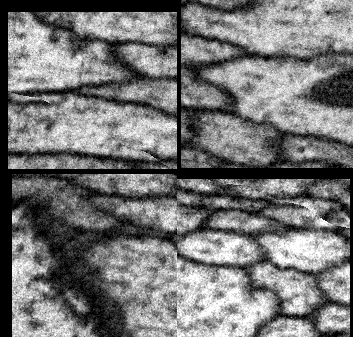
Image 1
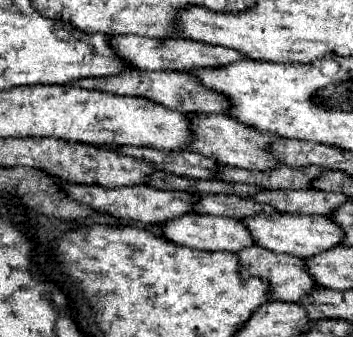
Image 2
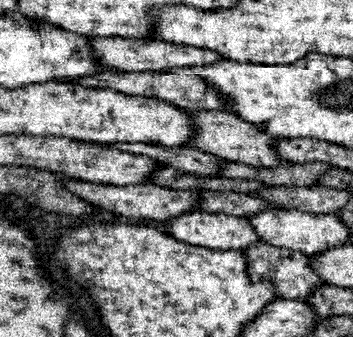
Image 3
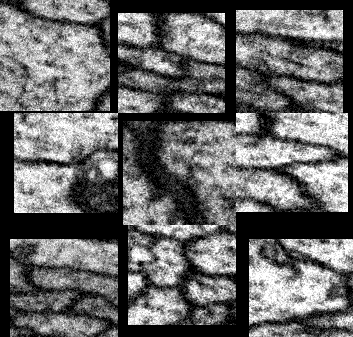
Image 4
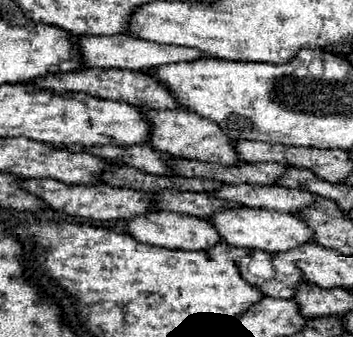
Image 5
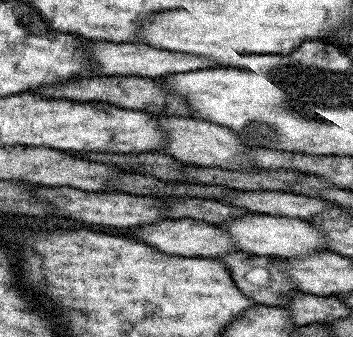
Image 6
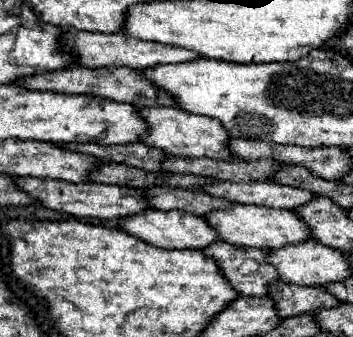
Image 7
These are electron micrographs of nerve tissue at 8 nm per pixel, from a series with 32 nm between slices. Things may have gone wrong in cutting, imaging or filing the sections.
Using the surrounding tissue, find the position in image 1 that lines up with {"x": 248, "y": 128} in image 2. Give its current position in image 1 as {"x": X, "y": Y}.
{"x": 243, "y": 123}

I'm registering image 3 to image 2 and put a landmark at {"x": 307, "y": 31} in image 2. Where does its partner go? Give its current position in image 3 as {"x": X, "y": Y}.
{"x": 294, "y": 32}

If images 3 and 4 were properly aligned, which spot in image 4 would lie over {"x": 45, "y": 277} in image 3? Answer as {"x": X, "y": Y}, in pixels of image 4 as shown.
{"x": 155, "y": 174}

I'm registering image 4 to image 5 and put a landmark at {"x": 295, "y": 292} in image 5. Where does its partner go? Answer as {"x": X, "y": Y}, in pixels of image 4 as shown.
{"x": 175, "y": 279}

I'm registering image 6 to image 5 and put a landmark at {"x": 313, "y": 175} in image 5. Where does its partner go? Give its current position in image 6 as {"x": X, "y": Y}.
{"x": 334, "y": 183}

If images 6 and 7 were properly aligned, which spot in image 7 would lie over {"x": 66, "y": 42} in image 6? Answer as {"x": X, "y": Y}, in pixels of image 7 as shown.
{"x": 57, "y": 34}

